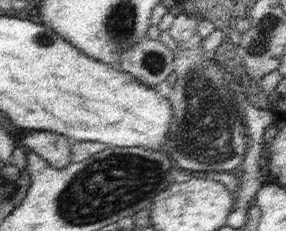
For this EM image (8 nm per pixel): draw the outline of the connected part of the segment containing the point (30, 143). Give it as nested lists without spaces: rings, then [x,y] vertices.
[[[50,130],[33,131],[25,140],[19,140],[26,148],[41,155],[49,166],[61,170],[73,161],[72,141],[63,134]]]

